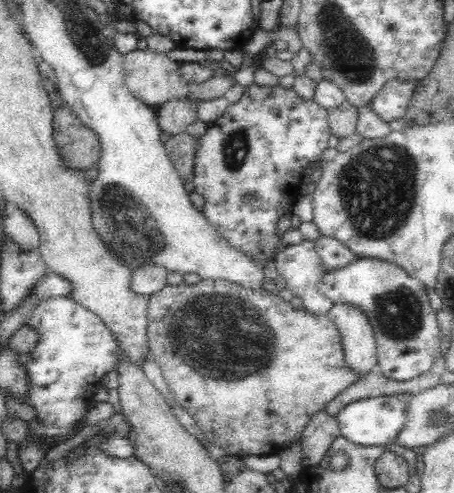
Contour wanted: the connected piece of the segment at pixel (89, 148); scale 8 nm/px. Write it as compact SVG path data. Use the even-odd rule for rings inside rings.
M65 104L53 110L53 139L60 159L68 168L86 171L99 162L98 135Z

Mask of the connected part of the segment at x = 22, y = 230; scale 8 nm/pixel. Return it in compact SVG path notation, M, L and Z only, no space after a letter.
M16 207L12 214L4 215L3 229L6 236L14 243L20 245L22 251L29 251L39 248L39 232L26 211Z

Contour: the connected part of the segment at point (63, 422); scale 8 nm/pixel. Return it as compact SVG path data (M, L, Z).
M46 297L35 307L32 307L27 325L38 333L38 342L29 352L30 360L25 363L27 370L28 390L23 403L36 410L36 418L26 421L30 438L17 446L20 466L29 475L38 469L46 453L54 448L58 442L74 436L81 428L81 420L93 406L93 396L100 388L100 380L106 372L117 368L117 354L119 352L116 339L112 331L106 327L96 313L90 312L84 306L68 297Z

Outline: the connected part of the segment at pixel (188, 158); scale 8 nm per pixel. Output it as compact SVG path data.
M186 131L165 139L164 147L183 181L192 181L195 175L196 139Z

